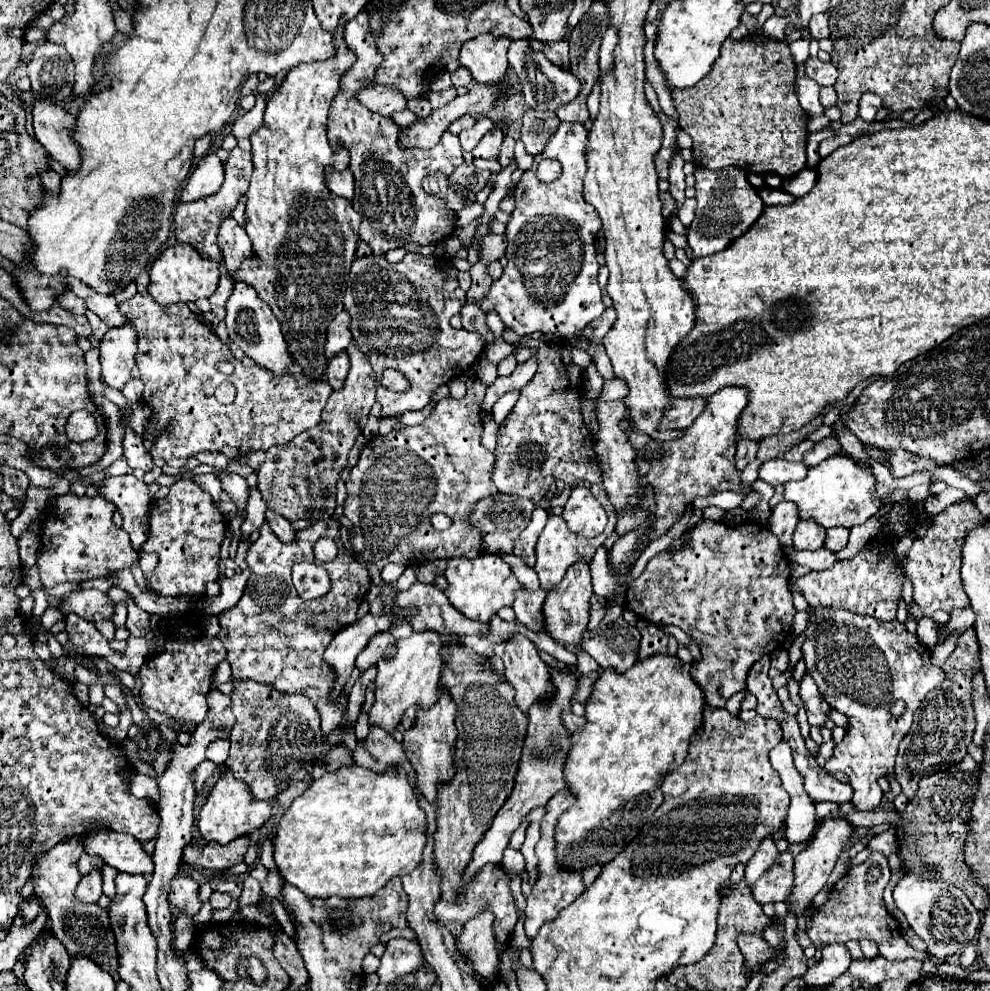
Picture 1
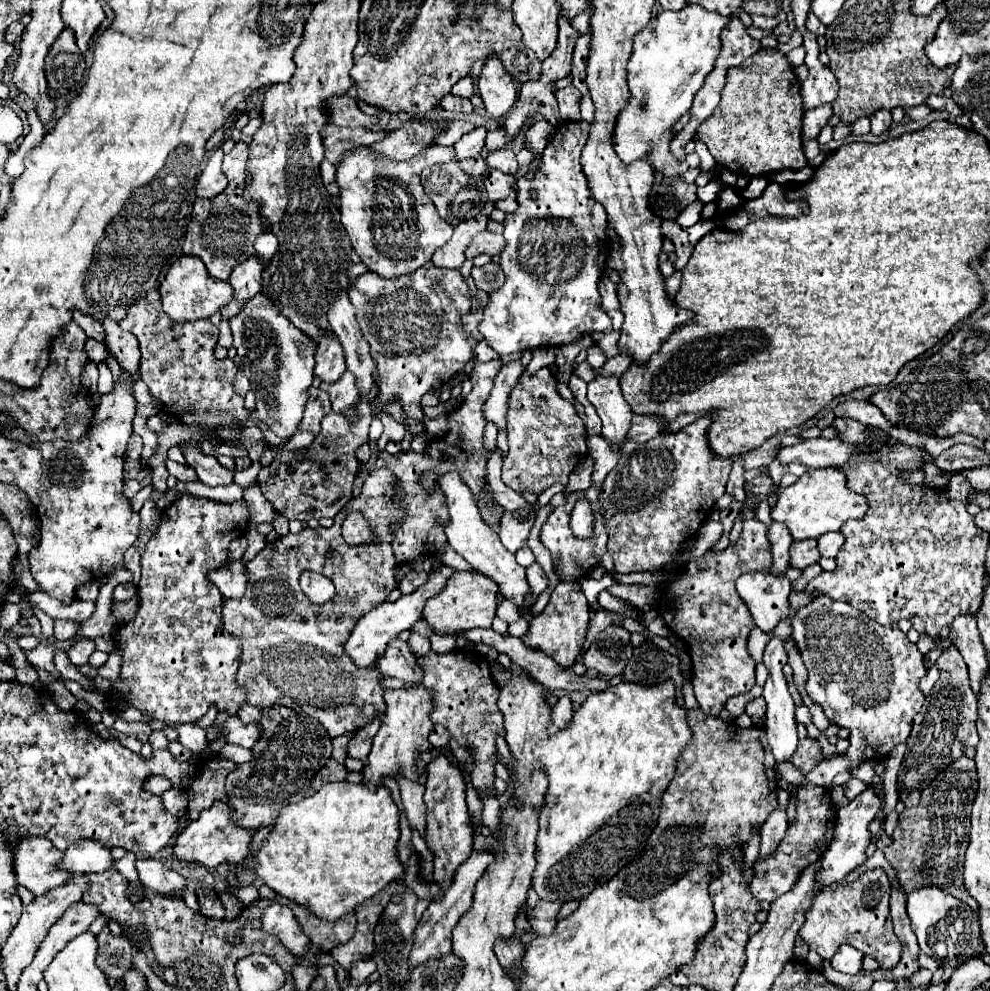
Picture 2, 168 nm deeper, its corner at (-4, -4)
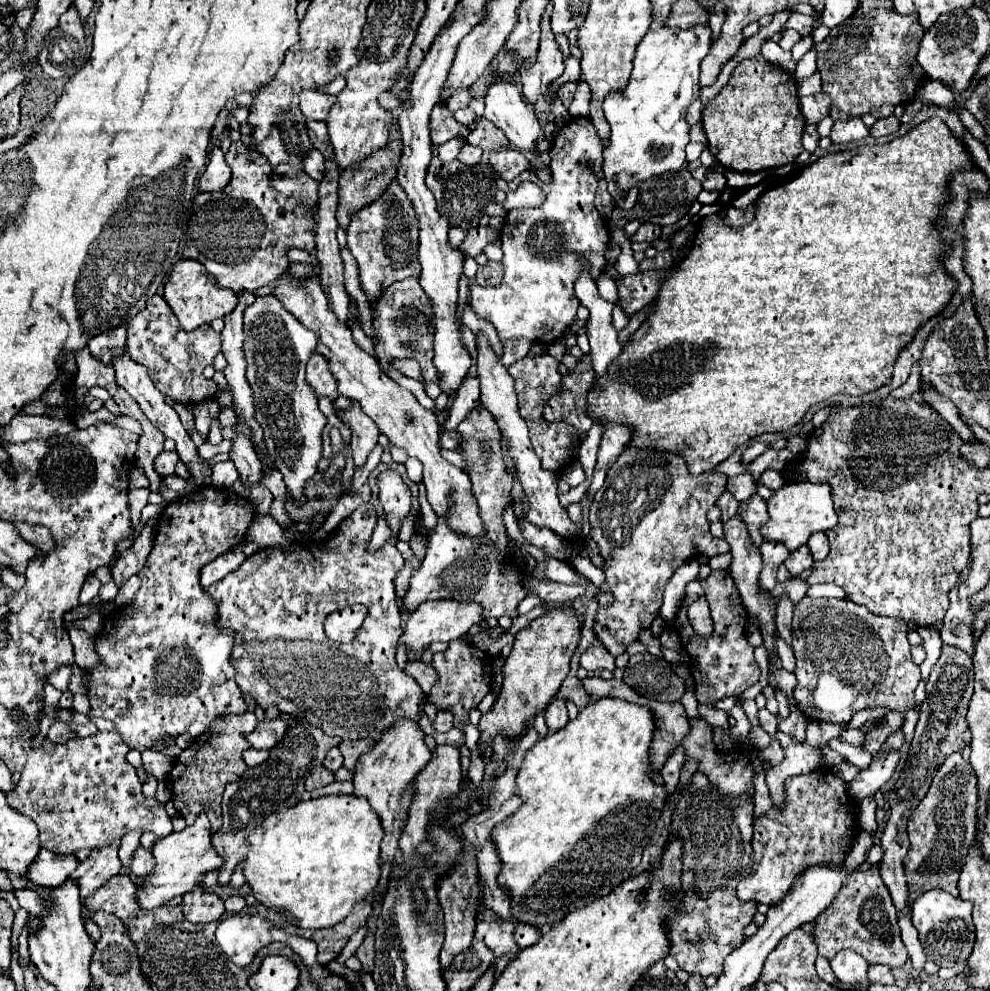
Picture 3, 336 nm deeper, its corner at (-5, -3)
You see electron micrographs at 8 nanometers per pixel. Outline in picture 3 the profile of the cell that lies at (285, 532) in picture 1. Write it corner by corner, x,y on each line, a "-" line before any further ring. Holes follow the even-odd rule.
235,436
233,438
233,448
229,452
235,468
239,470
239,478
241,482
251,488
261,480
261,460
257,456
257,452
253,450
253,444
249,438
245,436

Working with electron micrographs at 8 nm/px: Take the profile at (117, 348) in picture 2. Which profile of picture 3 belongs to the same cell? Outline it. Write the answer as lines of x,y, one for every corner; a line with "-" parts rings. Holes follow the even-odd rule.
125,350
121,356
117,356
117,360
113,360
113,368
115,368
115,372
117,372
117,376
115,376
117,384
123,386
123,388
137,400
137,404
141,406
143,414
151,420
151,424
153,424
155,428
159,428
167,438
173,438
173,440
175,440
175,444
177,444
177,454
179,454
181,462
187,466
187,470
191,472
195,484
197,484
199,488
201,488
203,484
211,484
211,466
209,466
205,460
199,458
197,446
193,444
193,440
189,438
187,430
183,428
183,424
181,424
181,420
179,420
179,414
177,414
169,404
165,404
165,396
155,388
153,380
149,380
149,374
145,372
145,368
141,368
141,364
137,364
137,362
129,356
127,350

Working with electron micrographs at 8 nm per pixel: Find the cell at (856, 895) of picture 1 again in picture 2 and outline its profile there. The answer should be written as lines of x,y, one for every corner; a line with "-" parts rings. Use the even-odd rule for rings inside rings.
868,869
856,881
844,887
820,893
806,913
806,921
800,929
800,937
816,951
822,959
832,959
842,943
848,943
874,957
882,969
892,969
900,959
900,941
892,931
890,917
890,881
882,869

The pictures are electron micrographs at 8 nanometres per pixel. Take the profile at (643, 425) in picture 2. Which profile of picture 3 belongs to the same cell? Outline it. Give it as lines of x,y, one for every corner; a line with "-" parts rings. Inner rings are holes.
611,424
599,444
599,454
597,454
597,466
593,472
593,482
589,486
589,494
595,494
601,486
603,480
607,476
607,470
615,464
617,456
621,456
621,452
625,452
625,448
629,448
633,440
633,428
623,426
623,424

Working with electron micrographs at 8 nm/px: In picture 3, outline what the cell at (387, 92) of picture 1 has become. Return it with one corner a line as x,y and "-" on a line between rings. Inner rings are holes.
305,90
301,92
301,112
305,118
311,120
327,120
329,108
335,102
335,96
329,92
317,92
317,90

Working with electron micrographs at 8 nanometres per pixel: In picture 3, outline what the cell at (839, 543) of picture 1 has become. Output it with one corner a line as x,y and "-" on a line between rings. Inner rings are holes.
813,534
807,542
811,554
815,560
823,560
827,554
829,554
829,540
827,540
827,534

